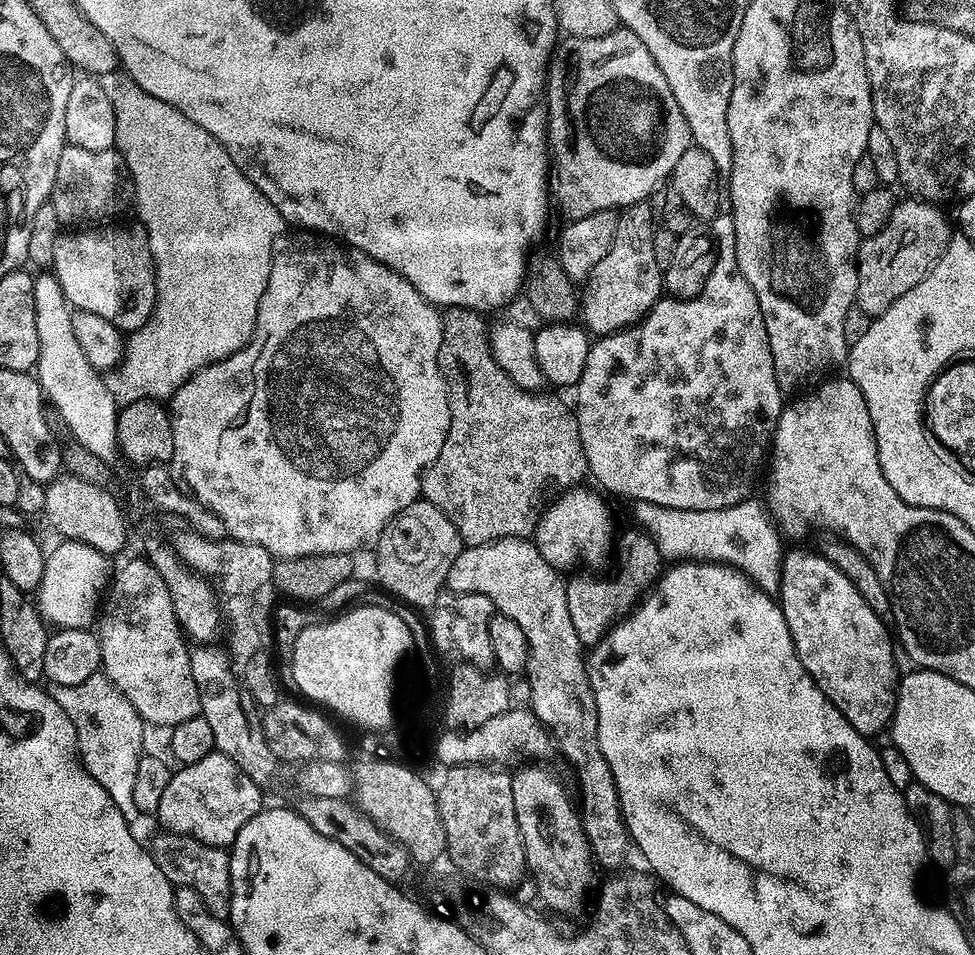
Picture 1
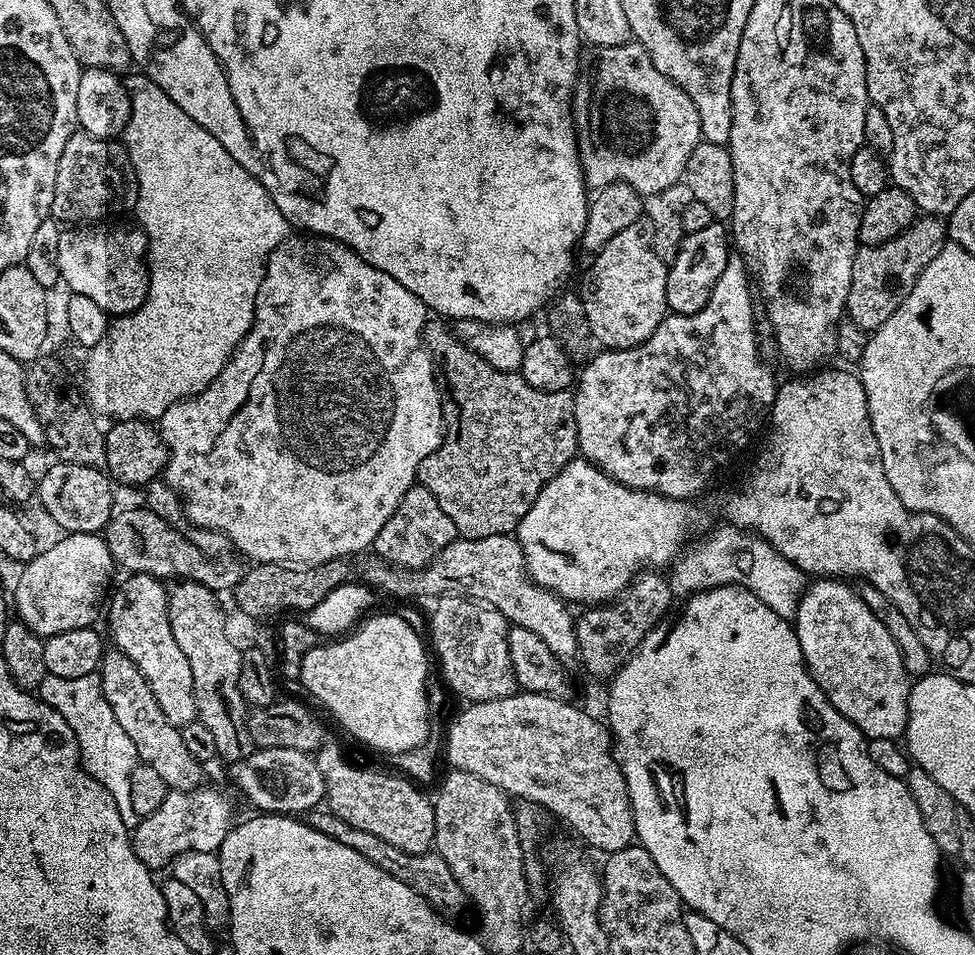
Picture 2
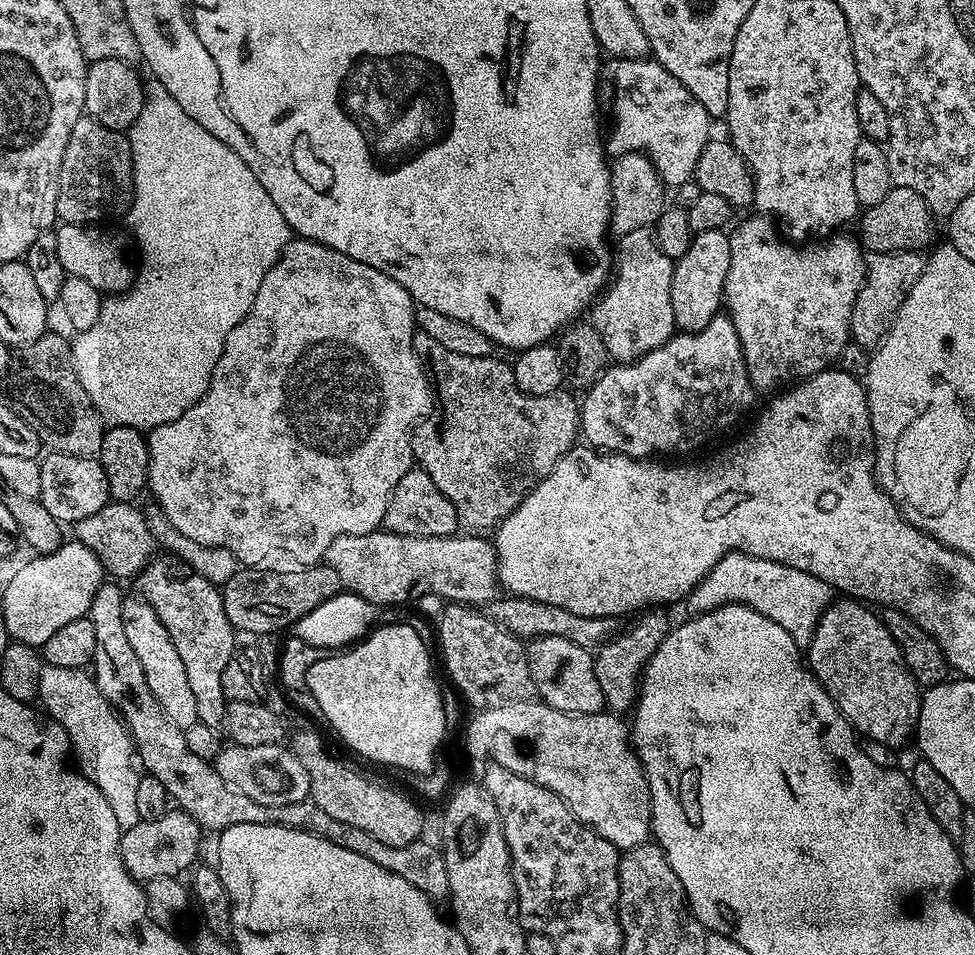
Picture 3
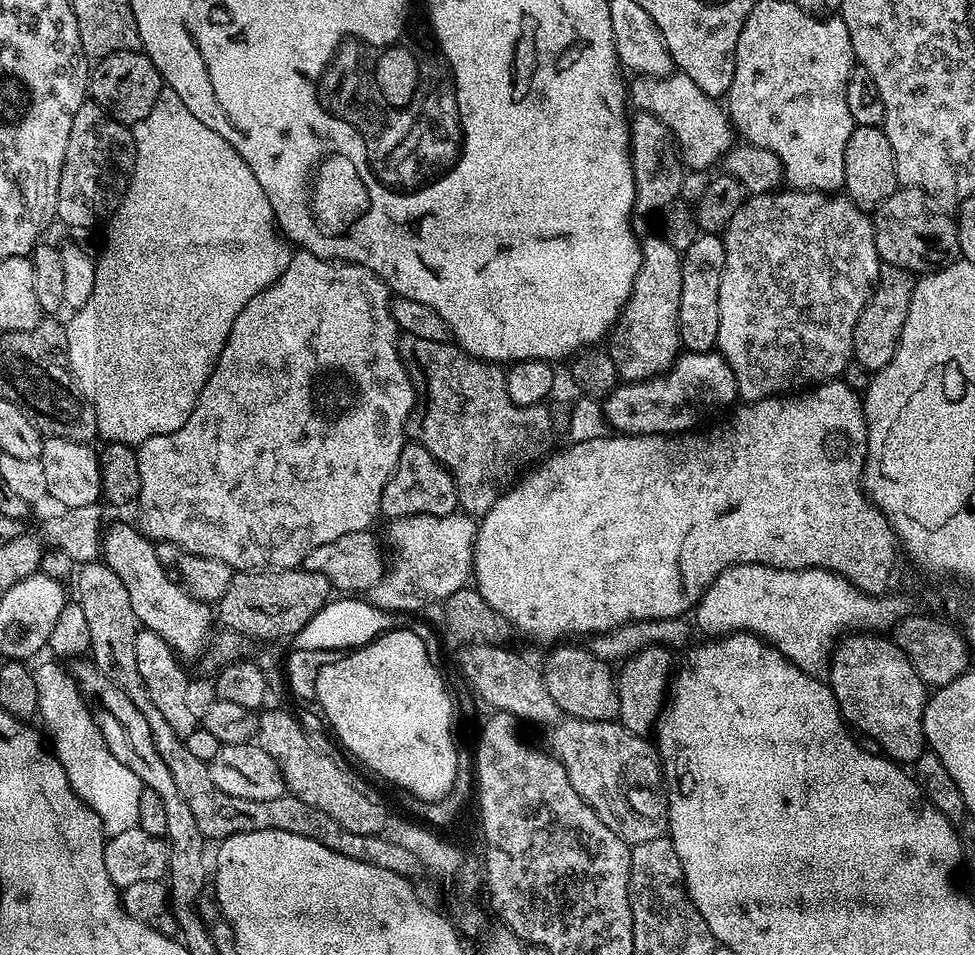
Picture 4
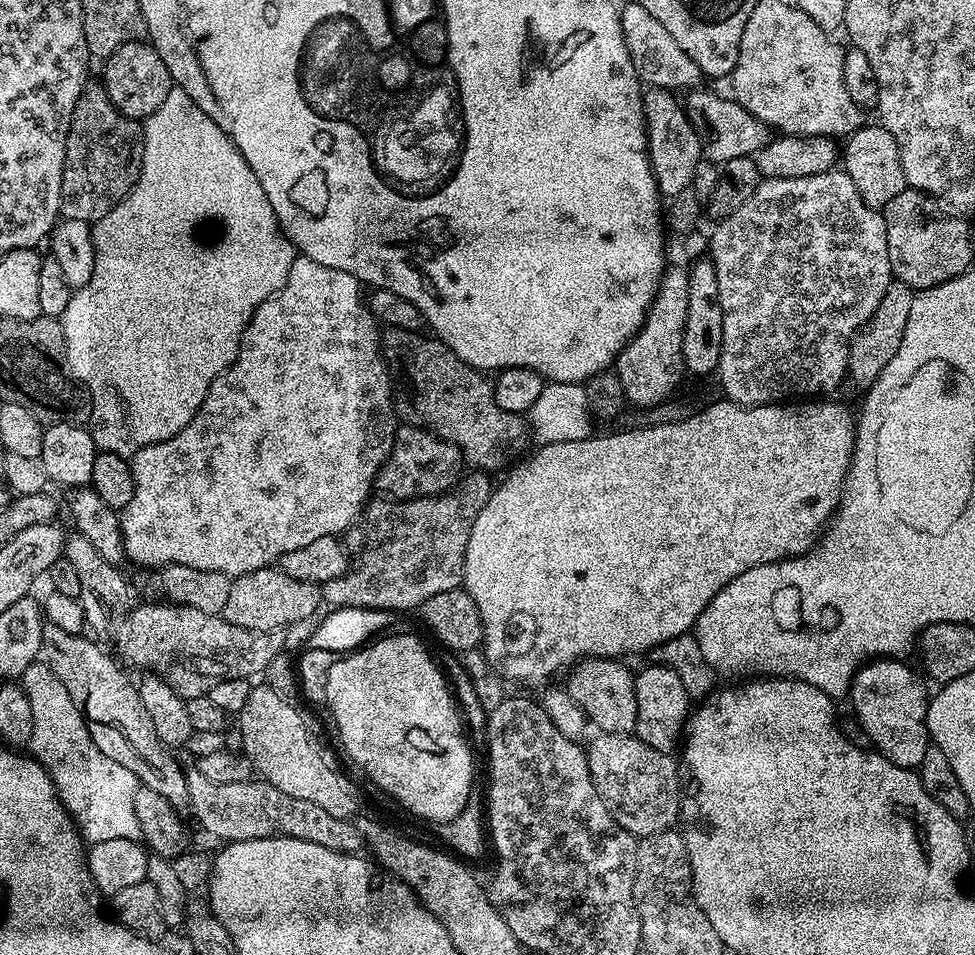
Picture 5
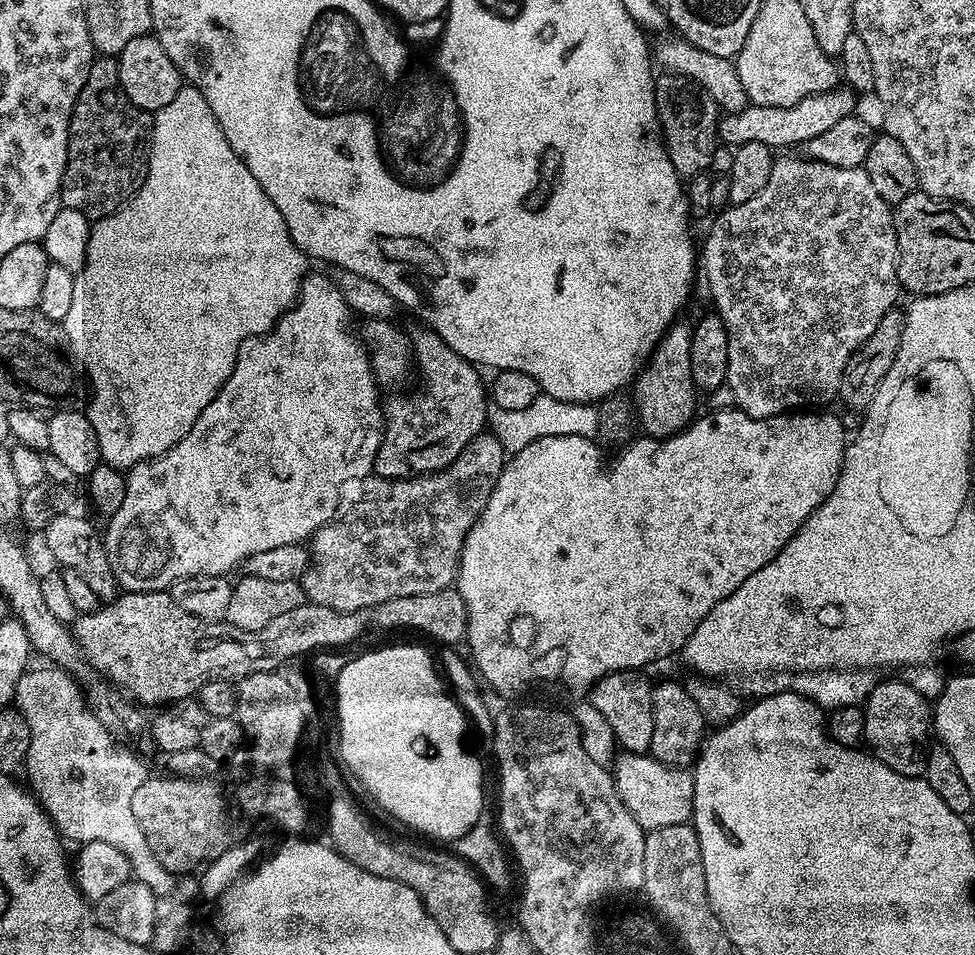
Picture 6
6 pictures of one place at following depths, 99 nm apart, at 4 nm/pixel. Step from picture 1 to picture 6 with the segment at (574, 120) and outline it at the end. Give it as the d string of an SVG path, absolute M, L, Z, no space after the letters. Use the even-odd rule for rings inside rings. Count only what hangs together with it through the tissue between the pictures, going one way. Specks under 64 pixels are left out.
M837 86L829 92L816 94L810 98L802 98L802 102L794 102L794 106L762 106L749 103L740 112L729 112L720 121L719 139L728 146L739 146L748 142L760 142L773 150L792 150L795 144L805 145L810 138L818 138L842 122L842 118L853 115L857 111L857 93L847 86Z

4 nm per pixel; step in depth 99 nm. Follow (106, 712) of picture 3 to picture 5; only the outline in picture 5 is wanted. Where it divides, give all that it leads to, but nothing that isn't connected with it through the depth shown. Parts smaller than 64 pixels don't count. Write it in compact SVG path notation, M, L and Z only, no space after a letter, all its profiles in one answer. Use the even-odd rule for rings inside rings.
M37 662L27 668L18 677L18 683L24 689L26 698L30 698L30 711L34 714L34 734L30 745L31 755L46 769L56 787L58 798L64 803L80 835L89 845L98 842L110 842L110 838L130 838L140 840L140 823L138 814L134 814L134 794L138 787L134 774L126 770L126 766L118 766L111 758L106 758L98 746L94 746L94 738L90 738L88 723L84 715L74 706L74 698L70 698L66 686L58 682L58 678L47 664Z

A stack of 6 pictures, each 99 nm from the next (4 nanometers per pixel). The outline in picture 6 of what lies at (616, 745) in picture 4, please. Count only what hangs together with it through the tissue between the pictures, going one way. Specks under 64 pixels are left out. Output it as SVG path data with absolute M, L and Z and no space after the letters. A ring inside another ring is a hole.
M624 752L614 760L616 793L620 801L634 814L634 822L645 830L662 826L687 824L692 818L694 782L691 771L680 766L658 762L651 754Z

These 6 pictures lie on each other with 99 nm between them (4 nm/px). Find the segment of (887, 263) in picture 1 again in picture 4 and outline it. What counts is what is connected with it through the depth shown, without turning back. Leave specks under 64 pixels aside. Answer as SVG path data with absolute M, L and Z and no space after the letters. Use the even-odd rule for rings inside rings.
M881 267L876 289L866 302L852 335L852 355L855 363L865 371L875 374L894 358L902 338L902 326L906 326L906 314L910 314L910 298L916 281L917 277L904 268Z

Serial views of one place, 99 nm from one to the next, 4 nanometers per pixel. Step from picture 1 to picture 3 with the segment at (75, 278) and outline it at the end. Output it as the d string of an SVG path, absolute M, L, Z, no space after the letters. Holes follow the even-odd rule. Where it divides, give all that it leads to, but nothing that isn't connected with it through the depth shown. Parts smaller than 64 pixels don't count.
M61 223L55 229L58 238L58 259L65 273L90 282L101 294L119 294L128 291L136 278L134 260L128 257L128 248L120 236L103 232L103 227L87 224Z

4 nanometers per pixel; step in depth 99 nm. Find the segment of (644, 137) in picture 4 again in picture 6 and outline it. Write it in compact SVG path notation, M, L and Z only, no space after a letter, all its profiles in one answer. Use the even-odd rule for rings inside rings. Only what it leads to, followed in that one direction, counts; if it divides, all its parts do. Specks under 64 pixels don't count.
M664 72L657 75L655 82L654 98L660 119L660 131L664 133L664 145L668 147L668 157L674 164L674 170L682 178L693 176L699 172L708 172L712 166L712 155L718 146L722 109L716 105L709 92L702 90L702 86L698 86L698 82L680 76L677 72Z

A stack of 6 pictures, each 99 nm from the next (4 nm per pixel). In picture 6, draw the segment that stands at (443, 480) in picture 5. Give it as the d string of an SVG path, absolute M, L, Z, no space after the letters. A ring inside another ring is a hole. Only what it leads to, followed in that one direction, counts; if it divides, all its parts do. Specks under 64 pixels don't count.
M427 326L411 329L412 359L415 371L420 371L420 380L424 385L420 392L408 392L405 396L392 396L383 401L384 433L376 455L375 475L388 480L404 480L408 476L418 476L425 472L437 472L458 454L478 435L485 431L490 411L490 392L486 380L480 377L481 369L471 364L462 354L450 347L437 332Z

